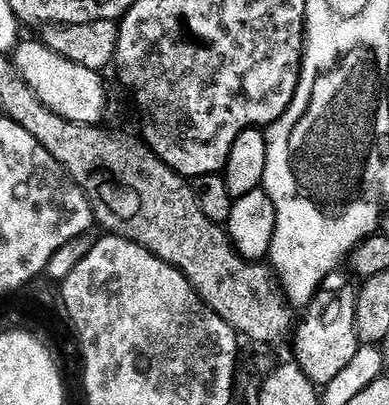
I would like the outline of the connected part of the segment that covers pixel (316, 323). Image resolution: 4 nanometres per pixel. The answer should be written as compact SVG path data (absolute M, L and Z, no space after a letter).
M355 287L342 290L322 289L314 295L313 300L305 307L305 316L294 332L295 363L312 380L314 385L323 388L335 379L361 348L361 342L356 332L355 316L358 293Z

